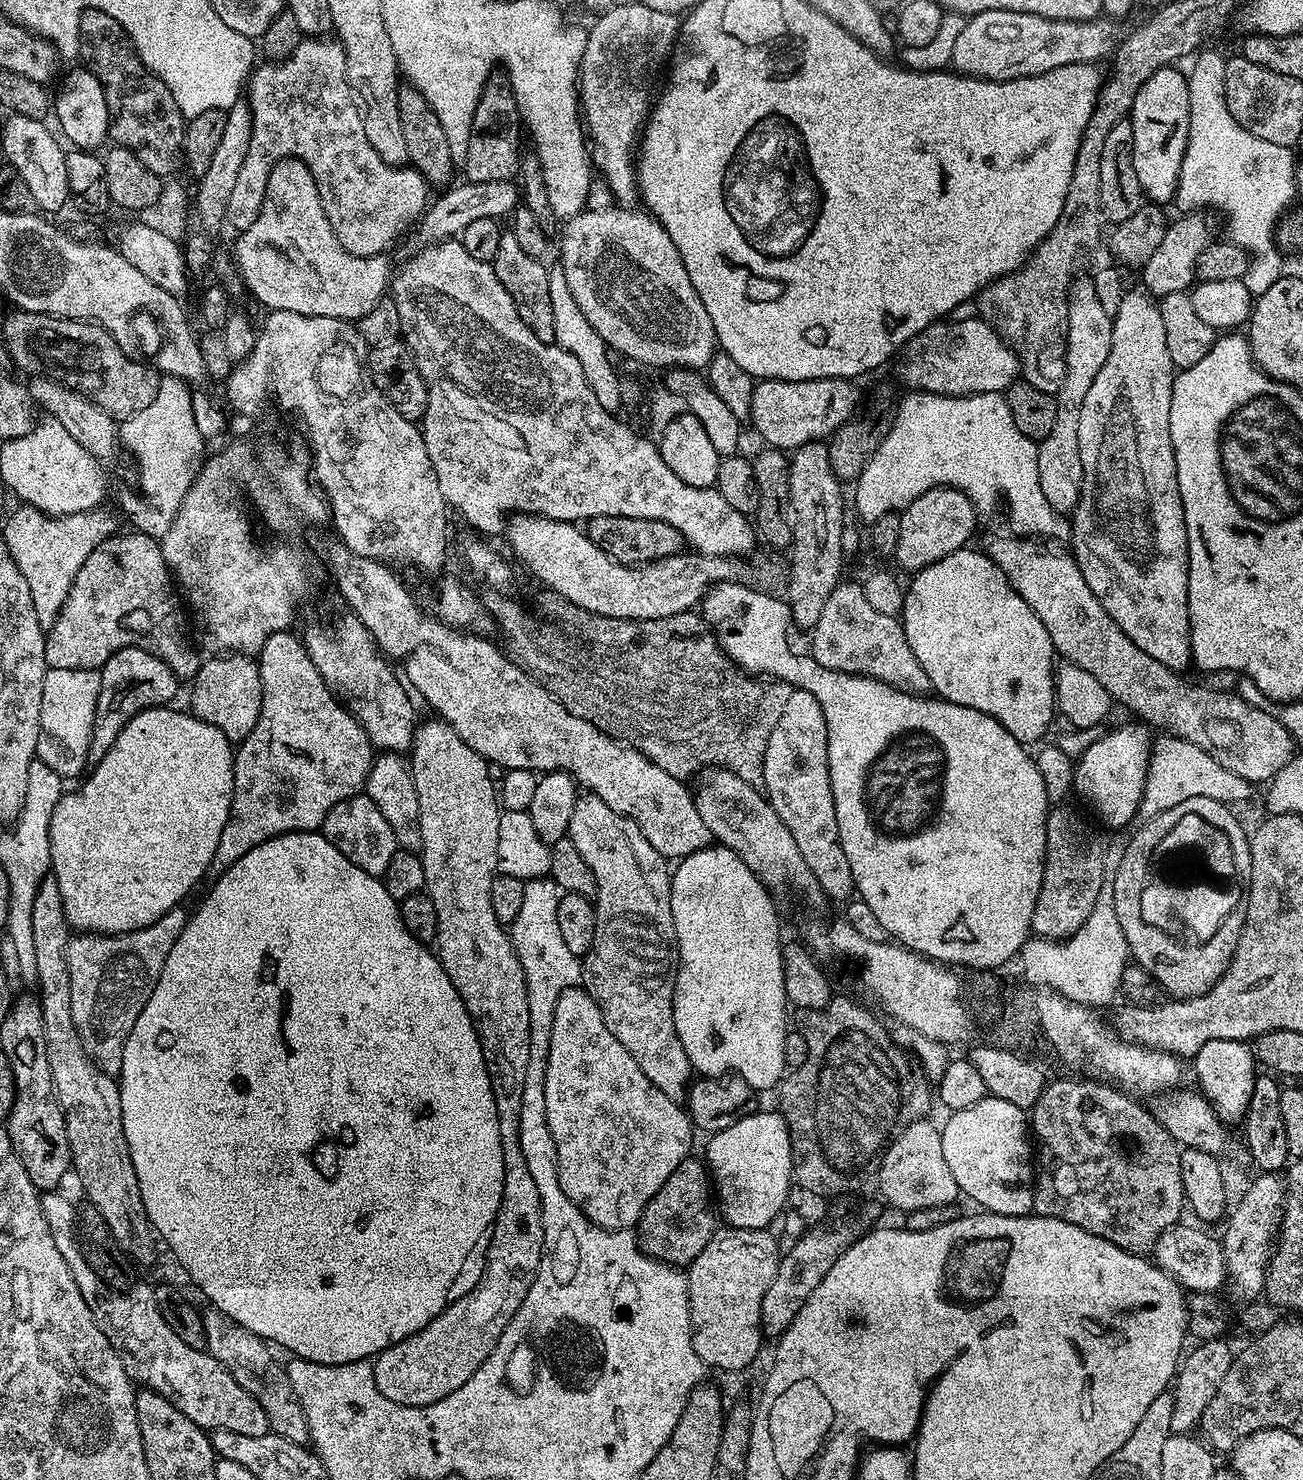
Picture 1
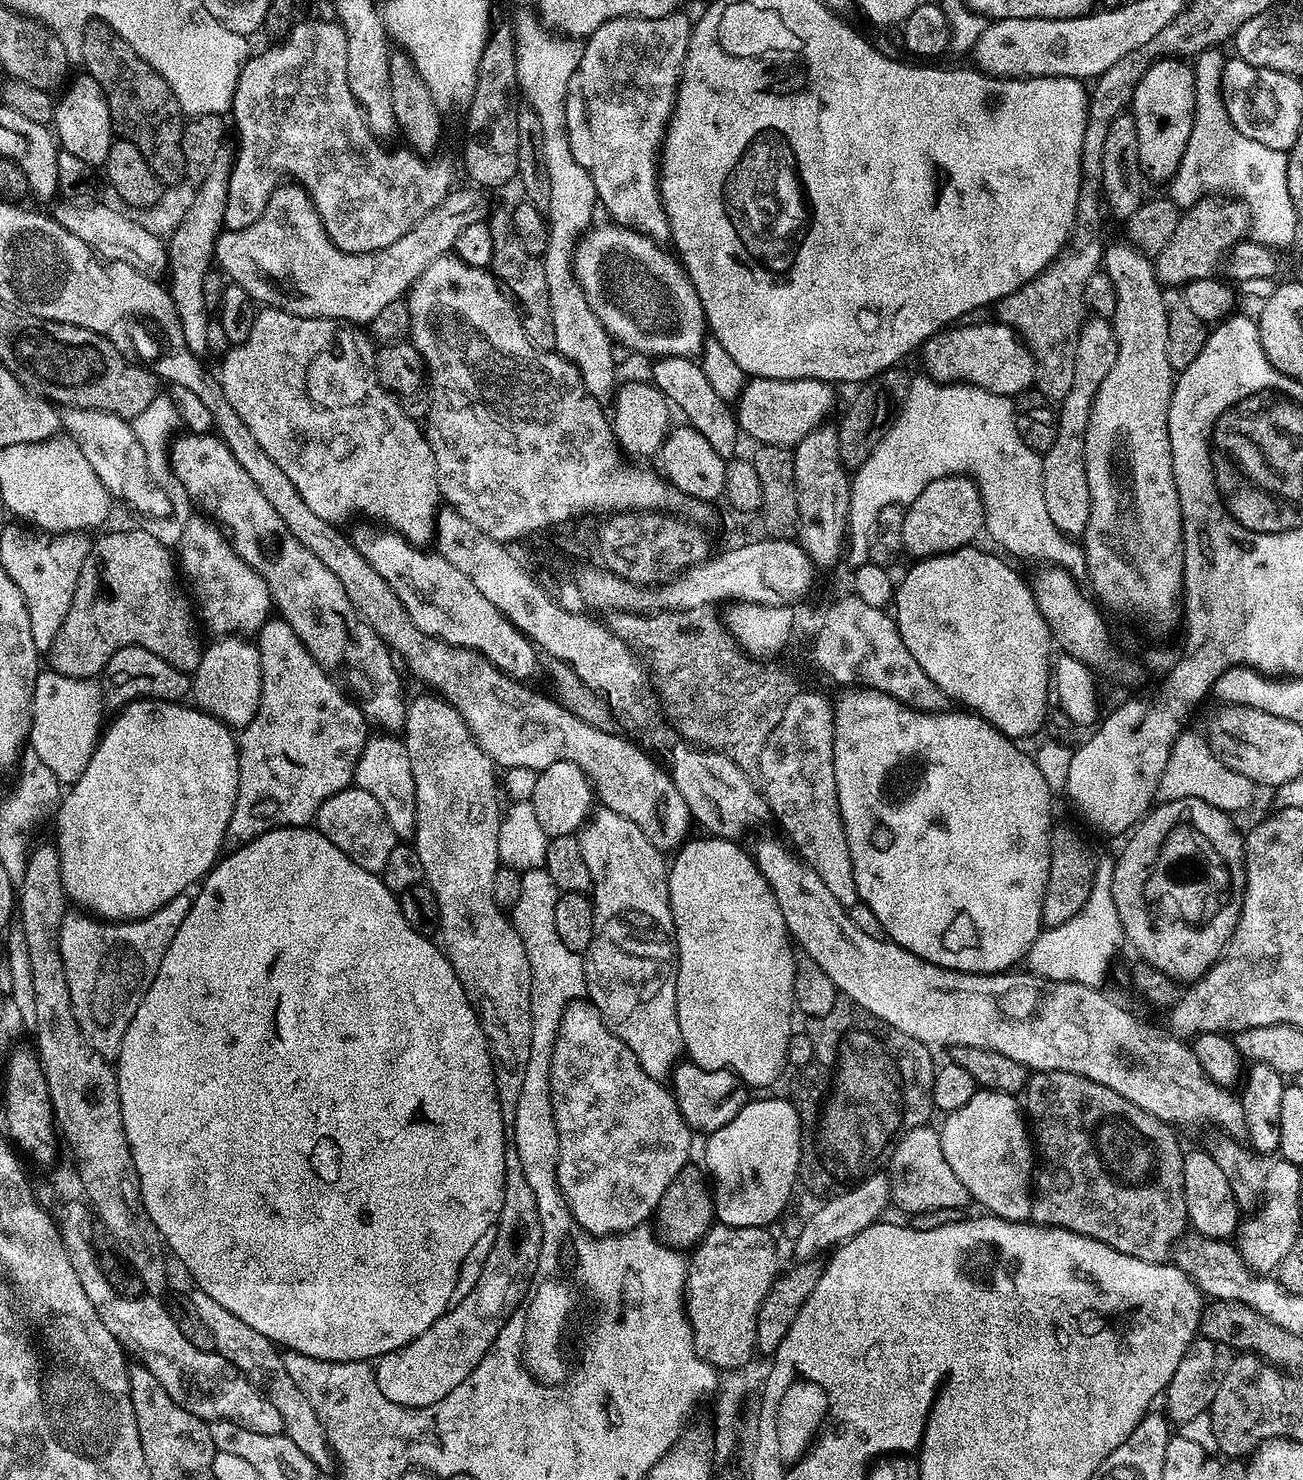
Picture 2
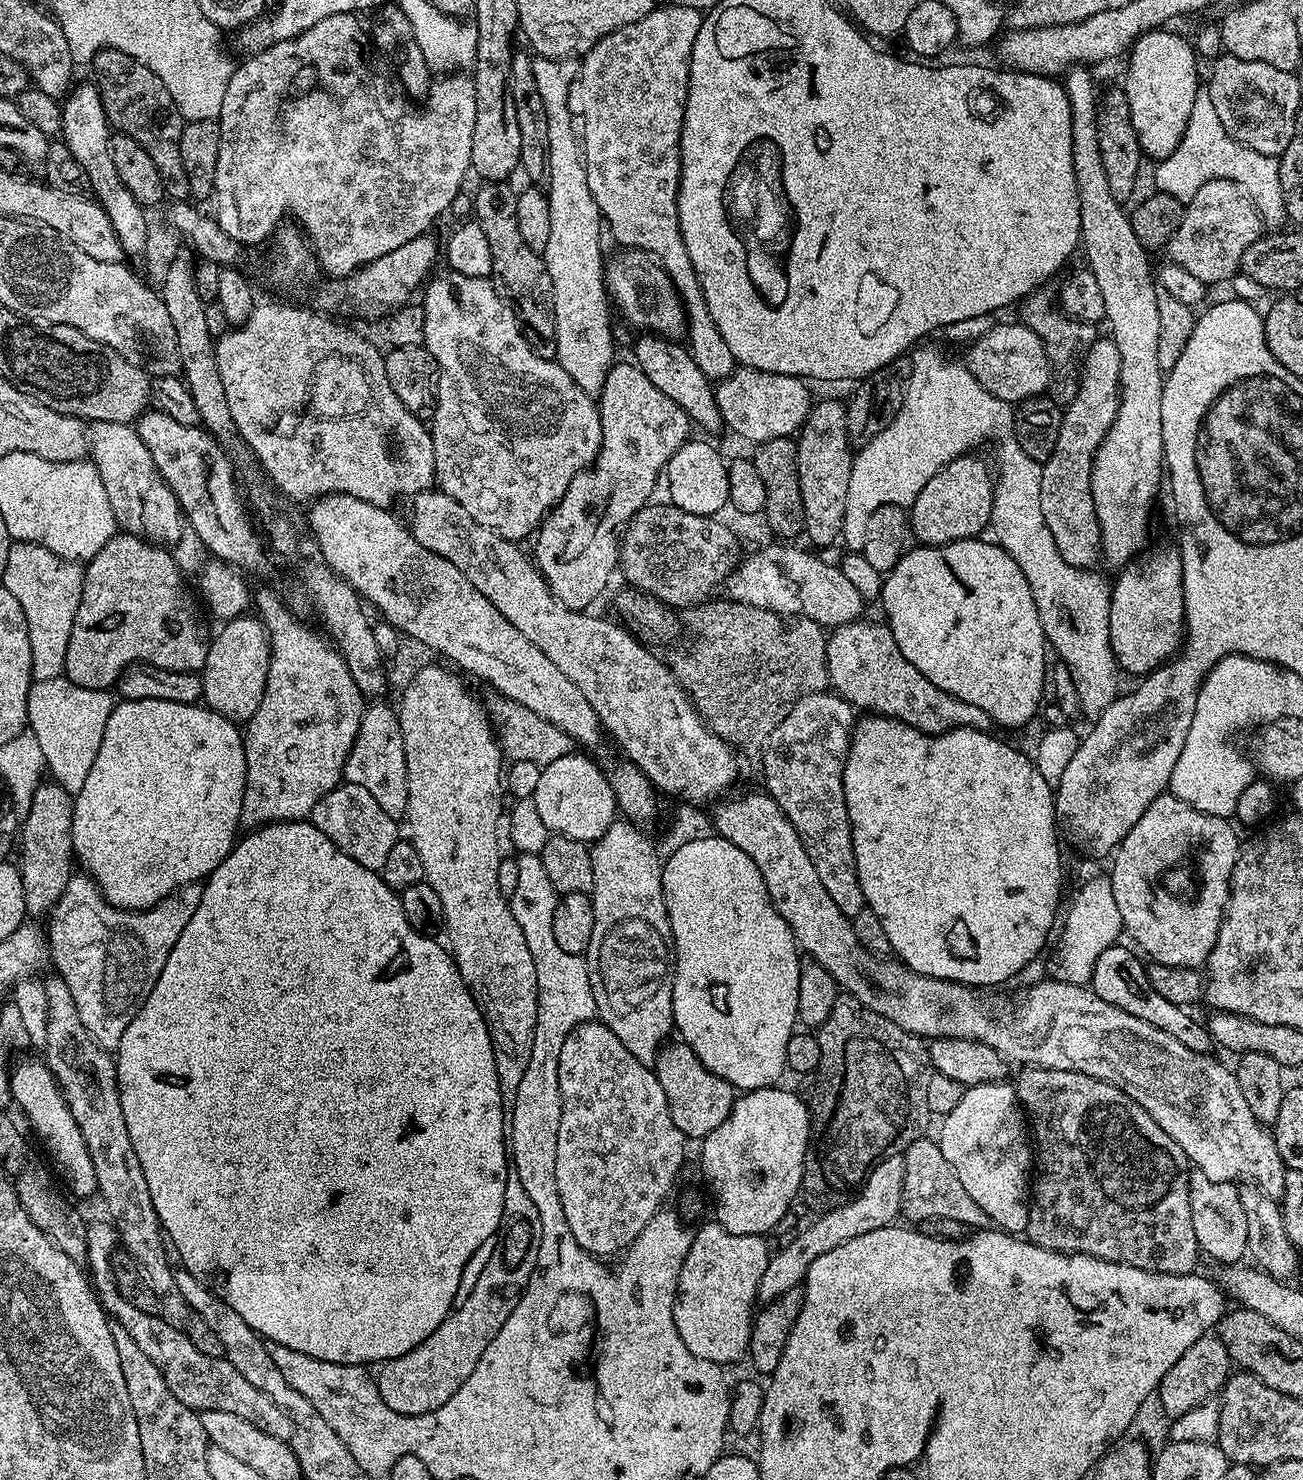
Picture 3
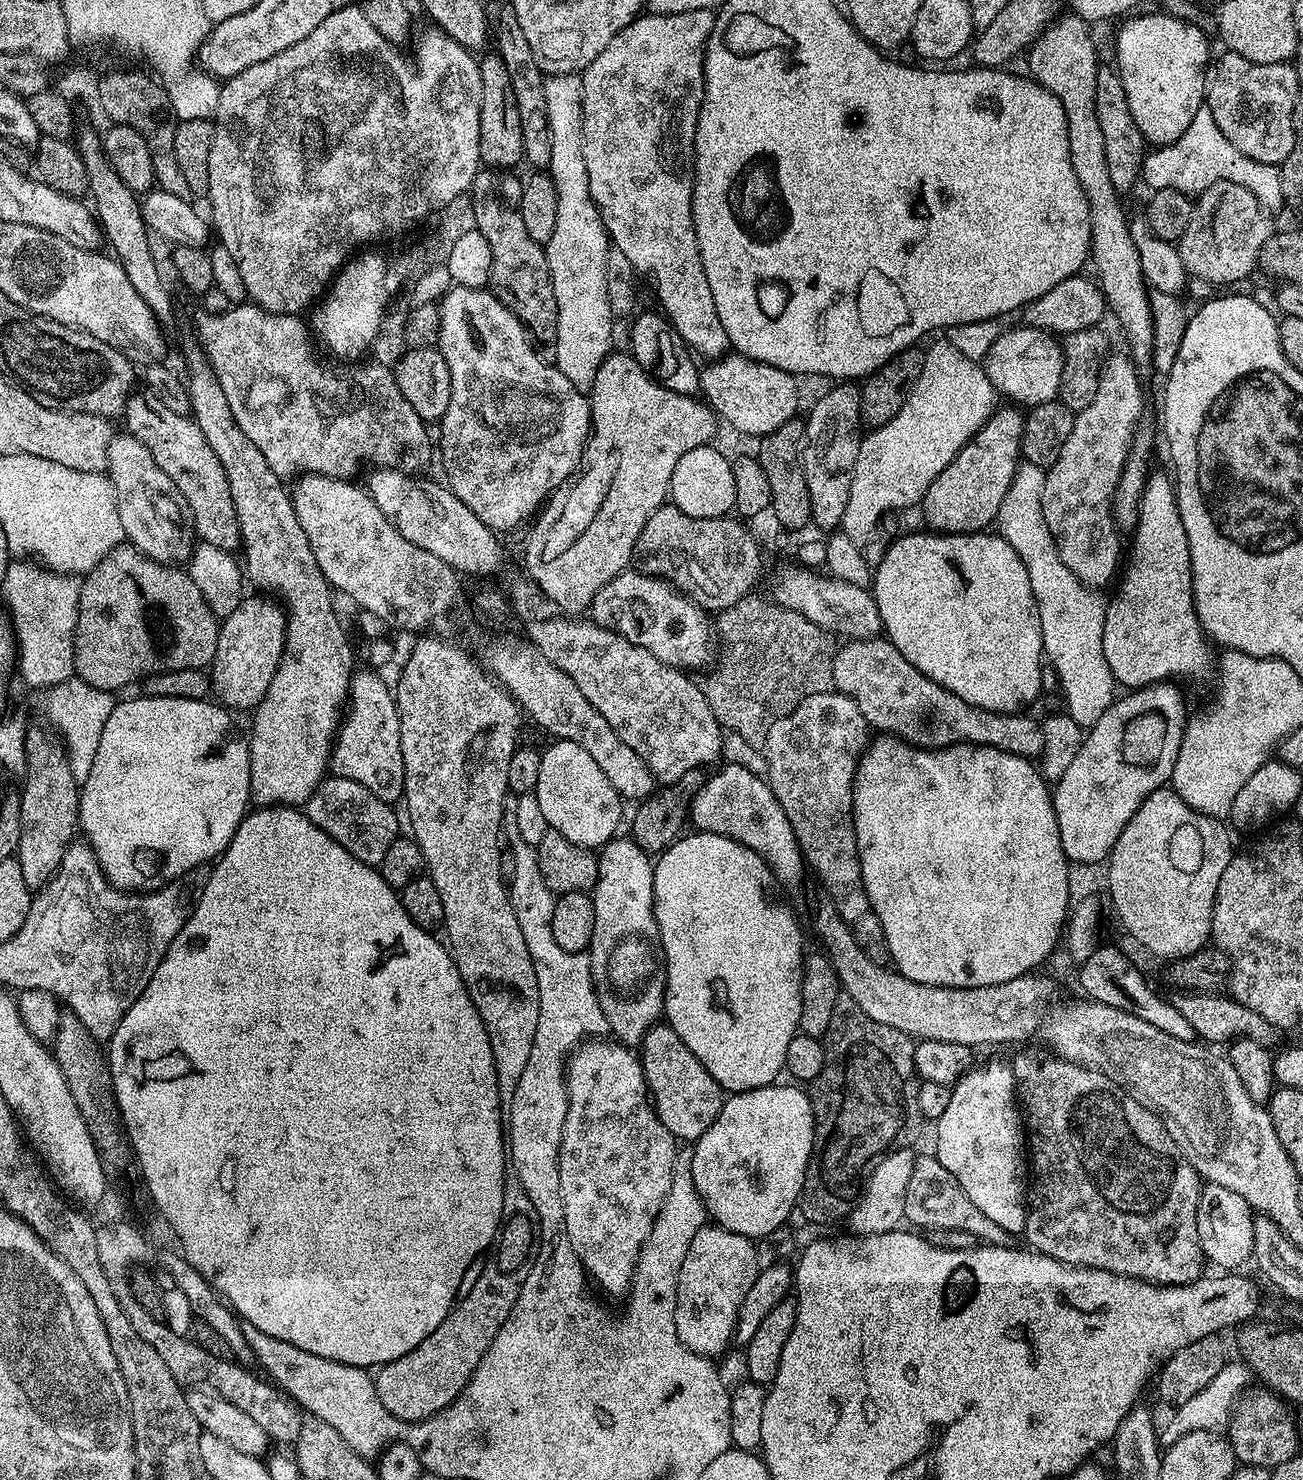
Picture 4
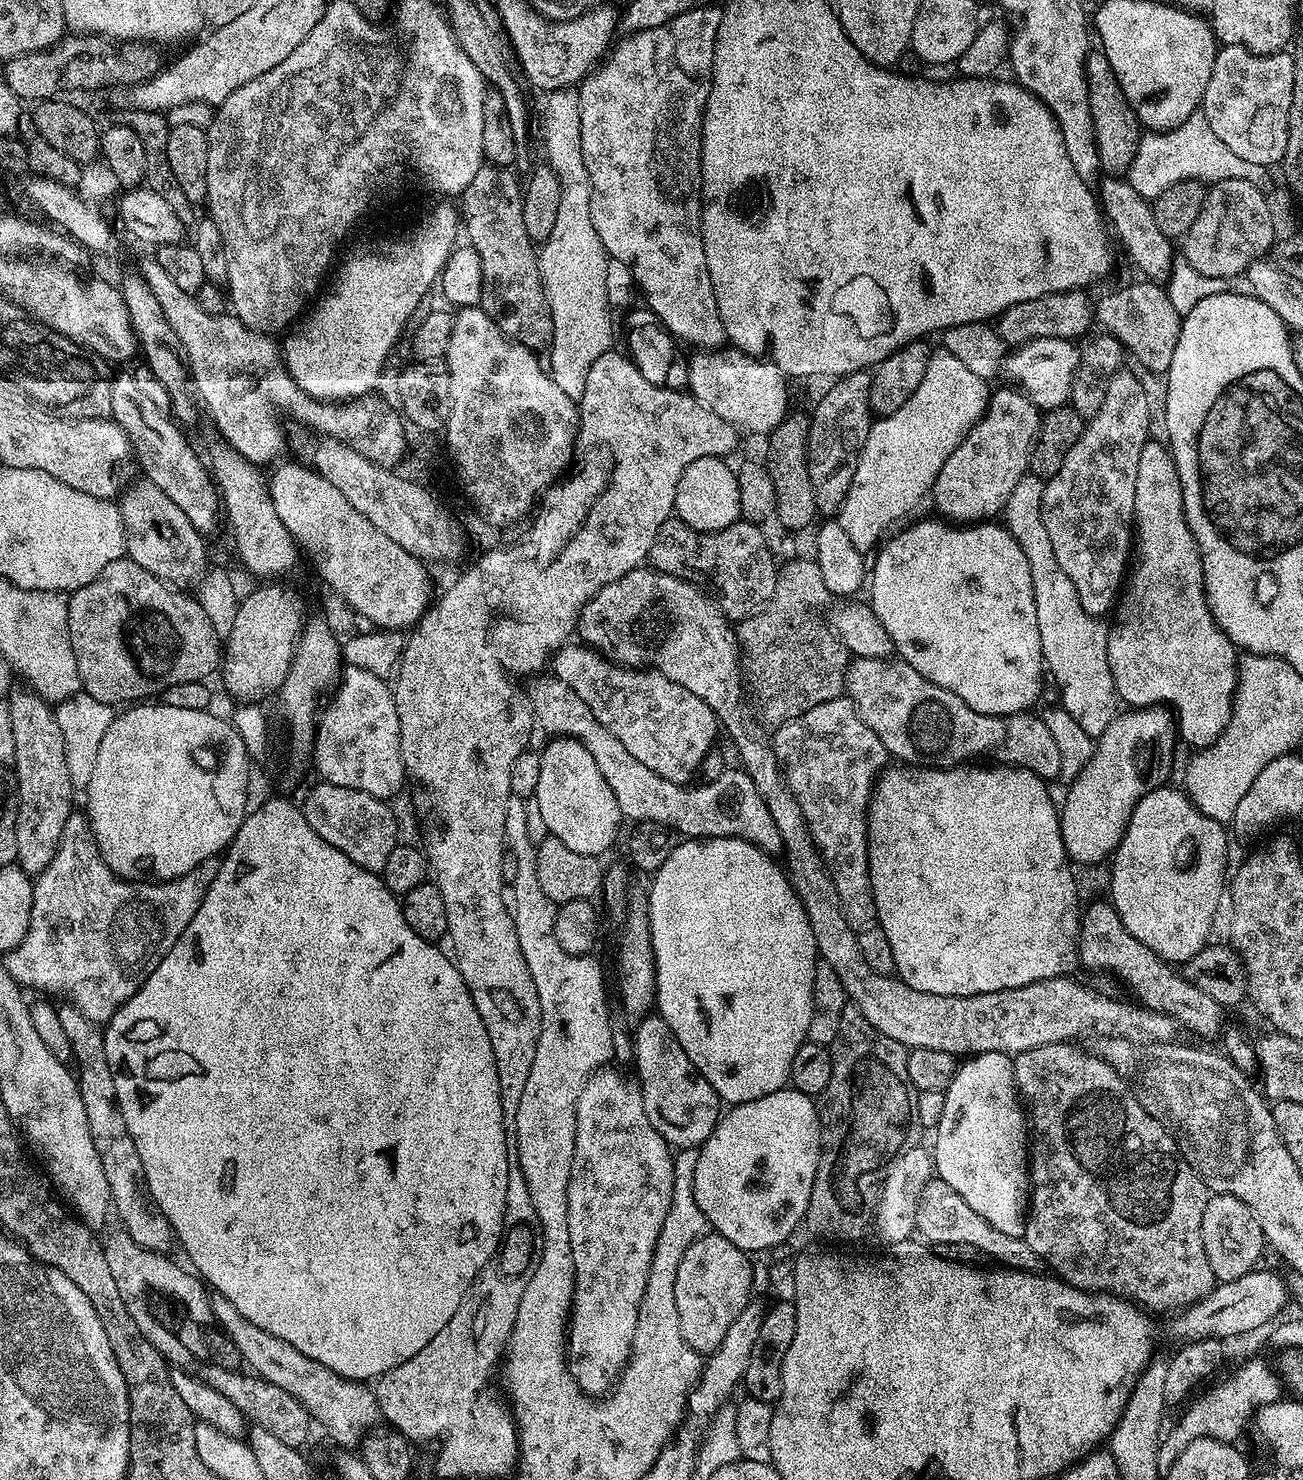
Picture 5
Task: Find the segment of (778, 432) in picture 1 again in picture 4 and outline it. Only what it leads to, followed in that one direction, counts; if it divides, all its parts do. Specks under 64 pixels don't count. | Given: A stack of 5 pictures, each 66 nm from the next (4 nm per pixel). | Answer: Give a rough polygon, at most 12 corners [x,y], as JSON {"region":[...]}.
{"region":[[725,354],[700,368],[721,421],[763,438],[793,419],[796,380]]}

